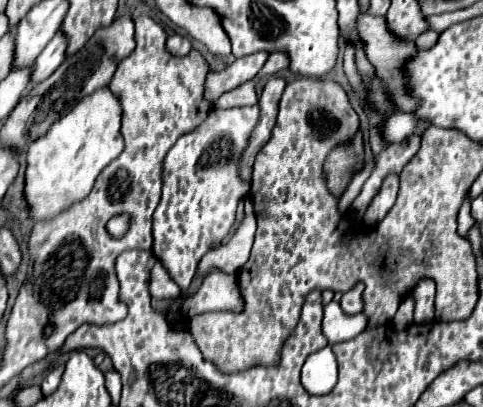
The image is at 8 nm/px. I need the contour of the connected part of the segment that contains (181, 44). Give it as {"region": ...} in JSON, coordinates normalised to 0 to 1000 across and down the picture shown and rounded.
{"region":[[[354,86],[350,91],[350,130],[354,135],[366,135],[366,140],[383,140],[395,130],[395,101],[387,91],[375,91],[375,86]]]}

